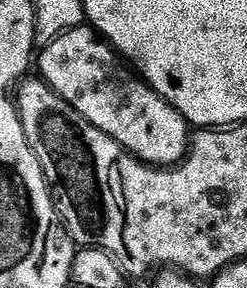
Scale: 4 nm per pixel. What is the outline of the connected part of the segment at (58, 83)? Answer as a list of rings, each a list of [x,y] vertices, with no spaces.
[[[92,26],[67,30],[40,49],[35,68],[63,102],[87,118],[91,126],[119,142],[135,159],[150,166],[176,166],[185,159],[191,125]]]

